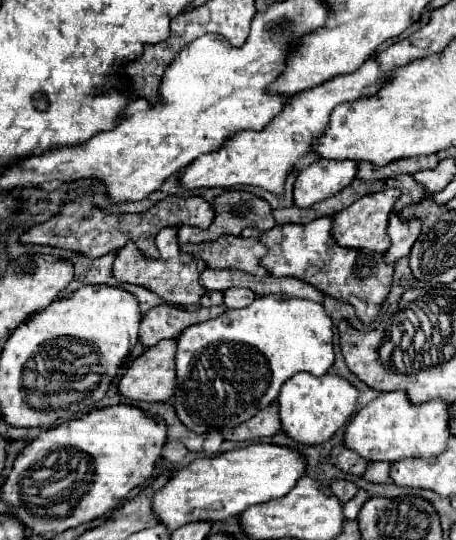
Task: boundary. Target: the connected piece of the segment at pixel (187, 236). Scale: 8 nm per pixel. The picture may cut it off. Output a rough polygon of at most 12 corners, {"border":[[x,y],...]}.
{"border":[[247,191],[215,197],[209,229],[183,225],[179,243],[207,243],[245,227],[275,227],[271,205]]}

